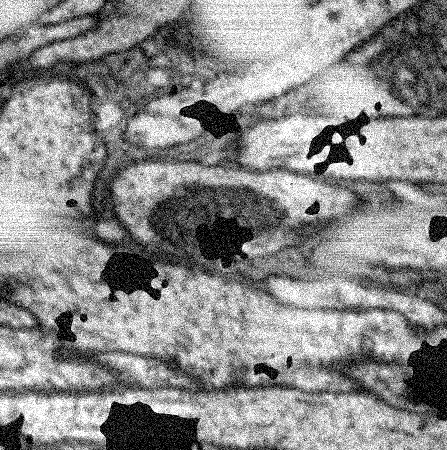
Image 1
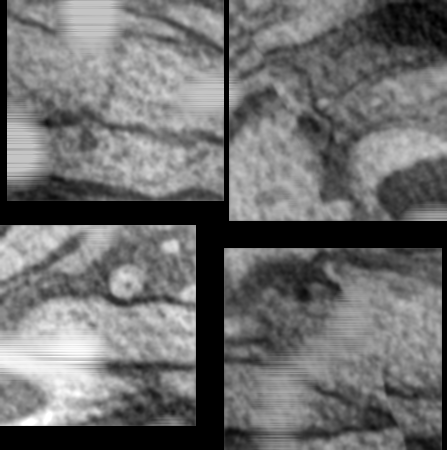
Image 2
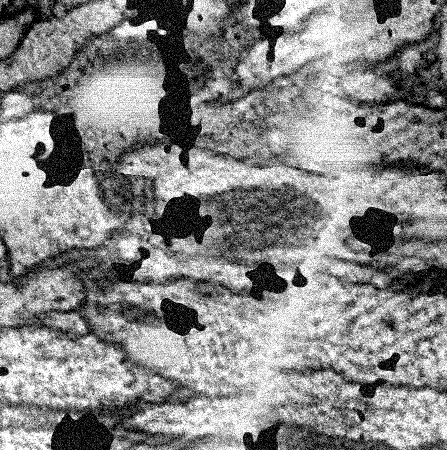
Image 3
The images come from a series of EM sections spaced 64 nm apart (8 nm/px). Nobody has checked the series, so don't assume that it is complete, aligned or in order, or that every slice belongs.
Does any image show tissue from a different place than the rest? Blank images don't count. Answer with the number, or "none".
none

